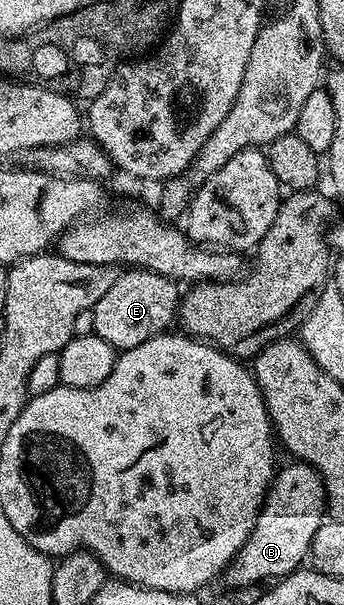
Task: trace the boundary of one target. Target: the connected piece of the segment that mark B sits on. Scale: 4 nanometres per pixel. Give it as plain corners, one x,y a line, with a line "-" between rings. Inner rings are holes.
303,461
290,464
294,465
281,466
275,472
265,490
266,506
257,510
246,542
228,566
231,586
257,586
262,581
287,577
307,560
312,539
324,520
322,478

